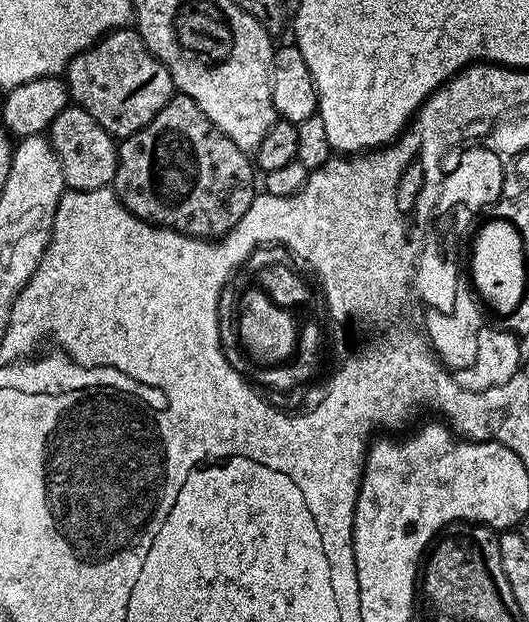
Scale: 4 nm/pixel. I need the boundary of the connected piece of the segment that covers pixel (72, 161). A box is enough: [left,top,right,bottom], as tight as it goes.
[46,103,117,191]

